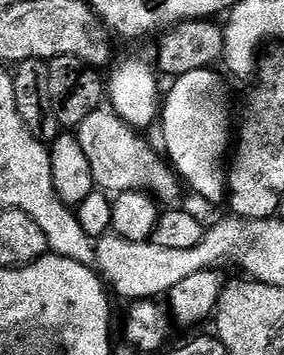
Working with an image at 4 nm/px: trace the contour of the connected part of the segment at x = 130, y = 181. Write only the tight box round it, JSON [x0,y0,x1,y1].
[76,108,184,203]

